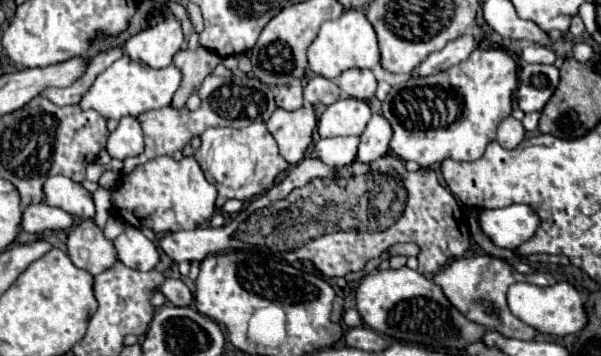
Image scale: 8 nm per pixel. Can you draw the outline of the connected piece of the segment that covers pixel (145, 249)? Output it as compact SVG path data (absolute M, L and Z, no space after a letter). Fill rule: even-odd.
M127 227L117 239L117 257L131 269L151 271L161 261L161 251L155 241L147 239L139 229Z

